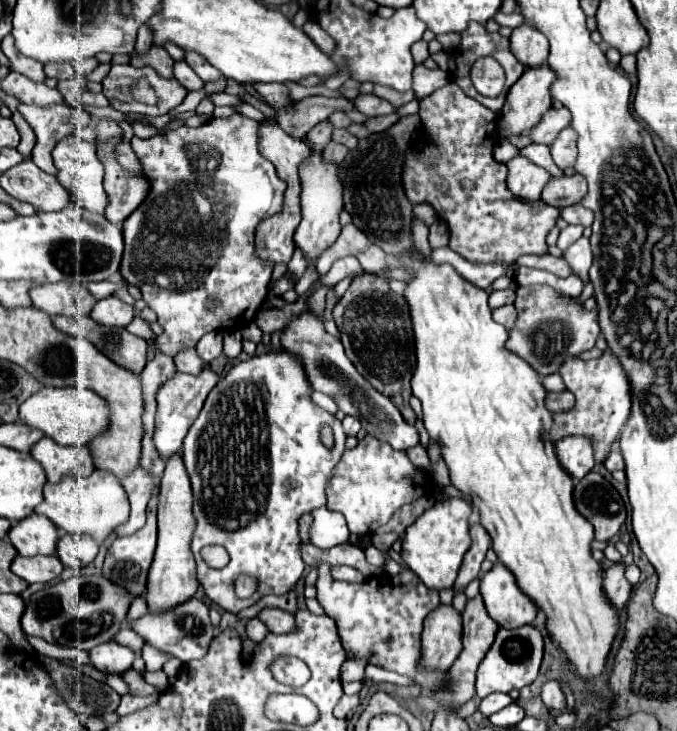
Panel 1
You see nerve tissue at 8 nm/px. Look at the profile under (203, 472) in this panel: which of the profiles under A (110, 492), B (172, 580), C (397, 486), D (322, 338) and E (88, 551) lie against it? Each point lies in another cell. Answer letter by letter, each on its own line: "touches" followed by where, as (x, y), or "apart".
A: apart
B: touches (193, 515)
C: touches (332, 477)
D: touches (302, 364)
E: apart

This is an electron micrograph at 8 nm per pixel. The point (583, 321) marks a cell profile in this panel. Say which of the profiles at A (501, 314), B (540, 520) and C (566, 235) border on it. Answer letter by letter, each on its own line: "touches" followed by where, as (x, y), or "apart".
A: touches (515, 318)
B: touches (520, 356)
C: apart

